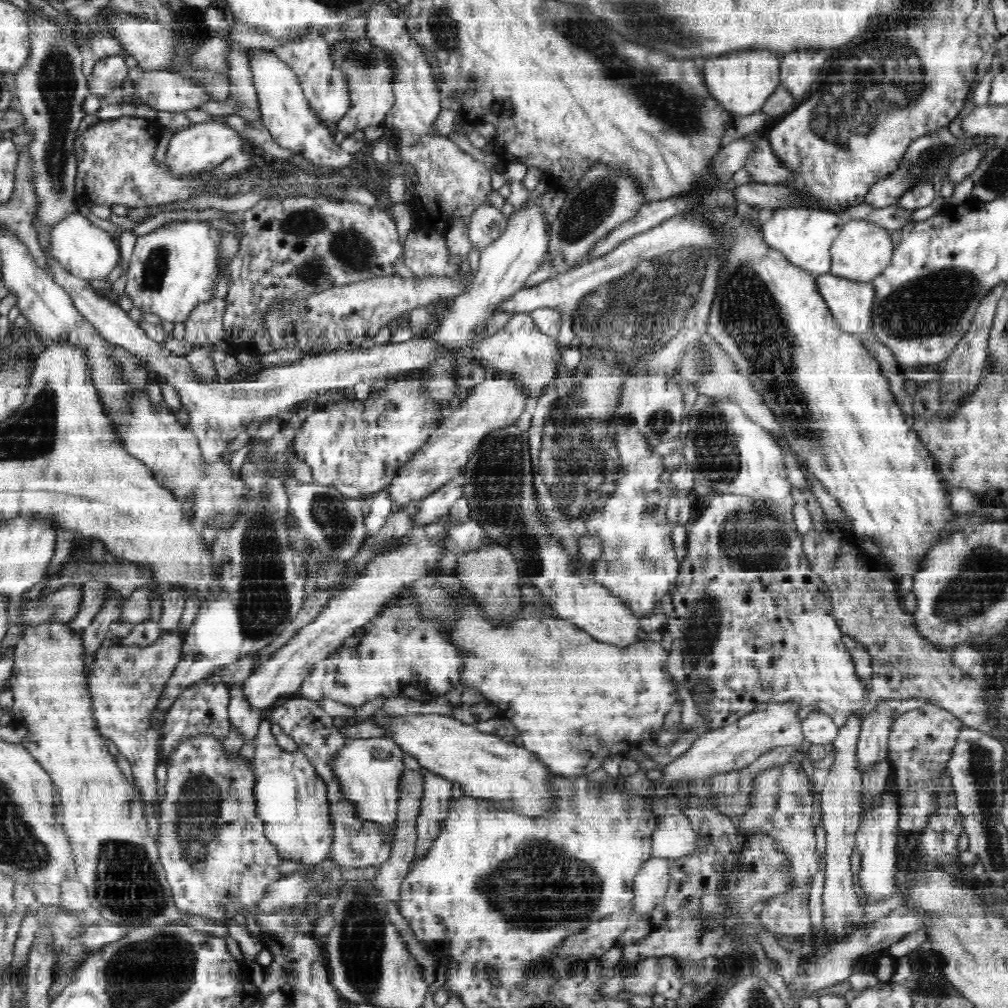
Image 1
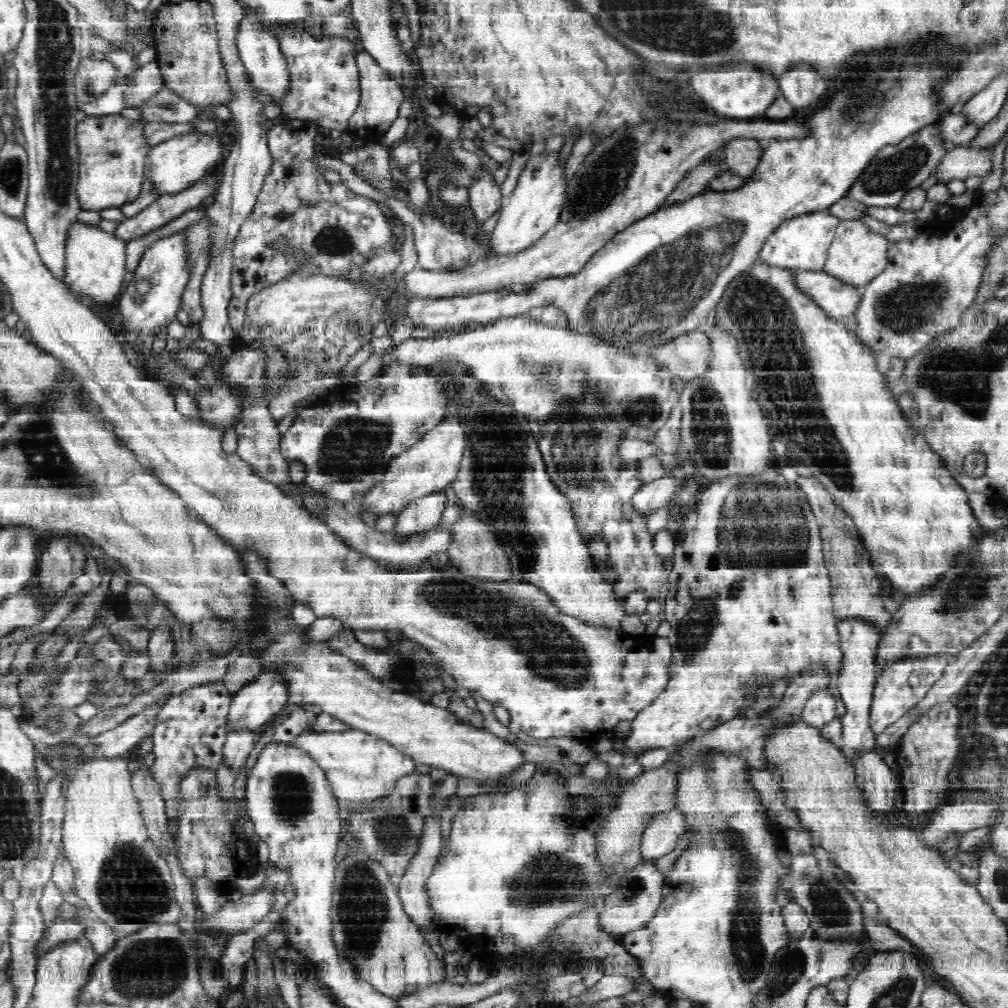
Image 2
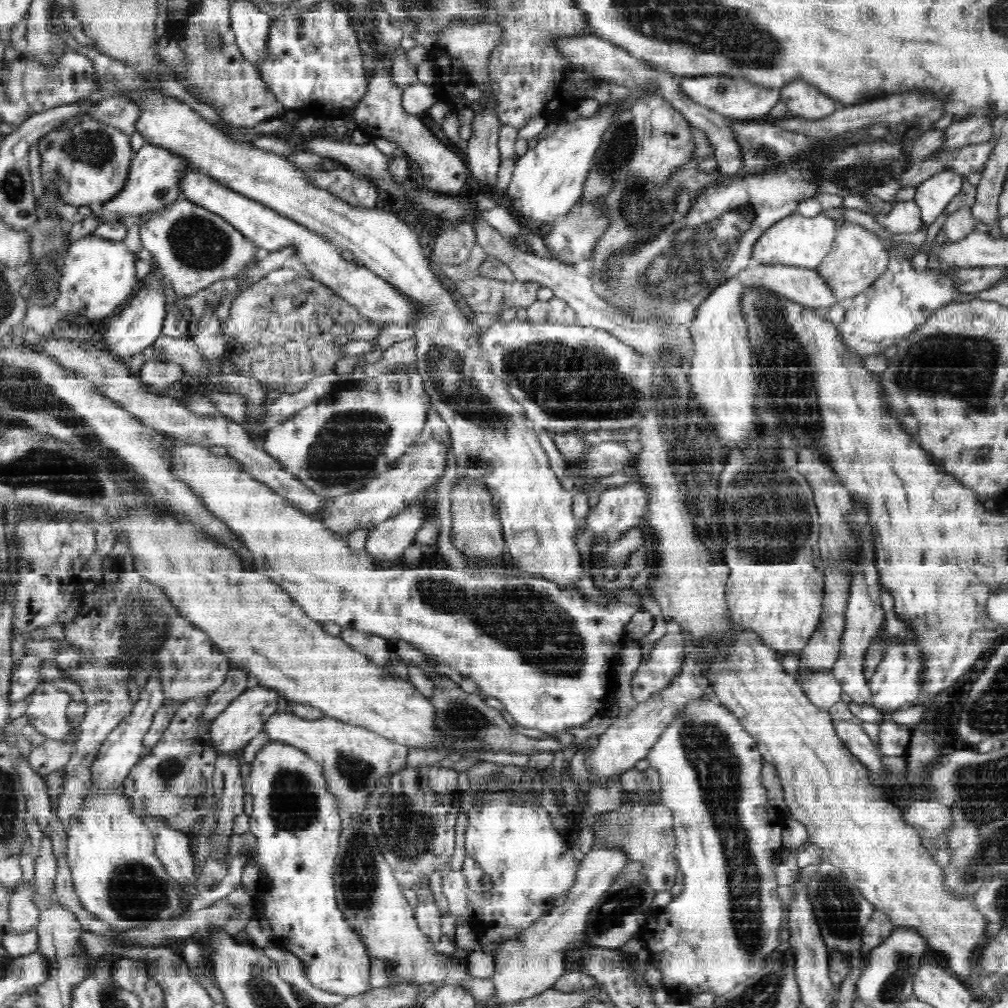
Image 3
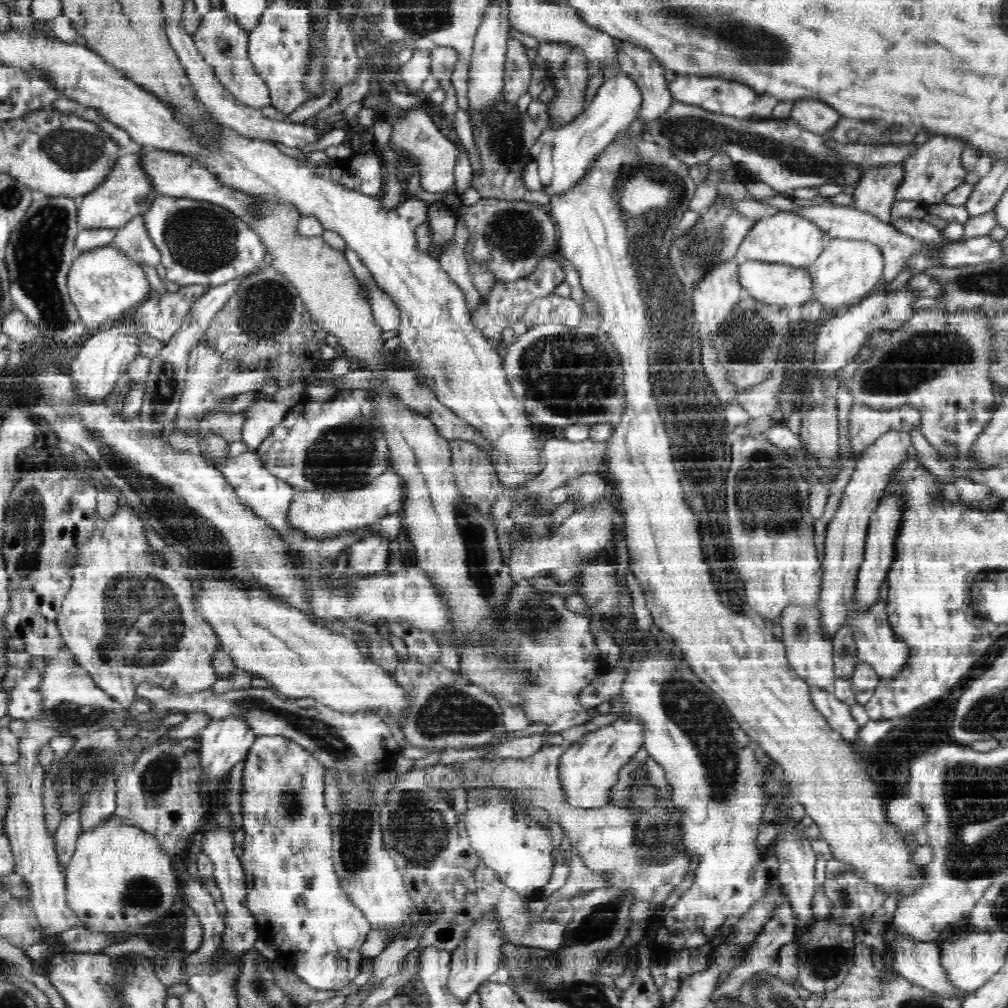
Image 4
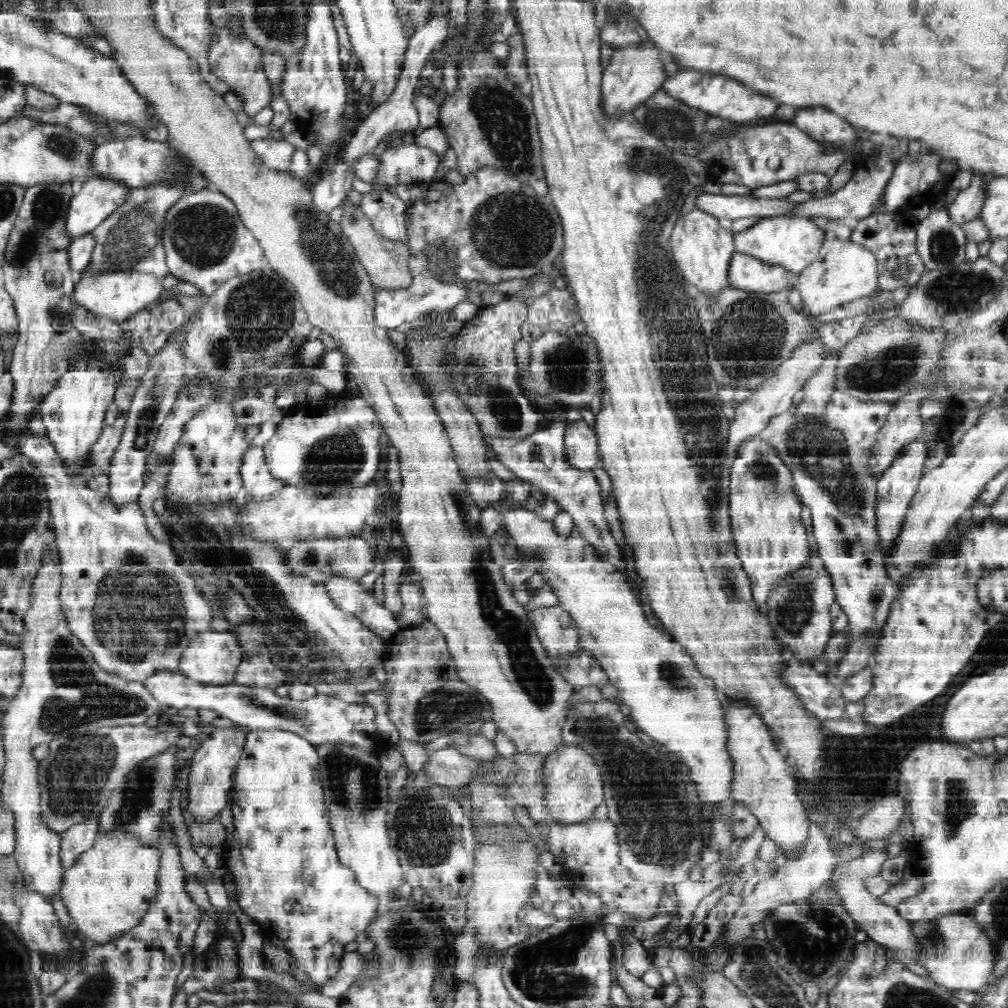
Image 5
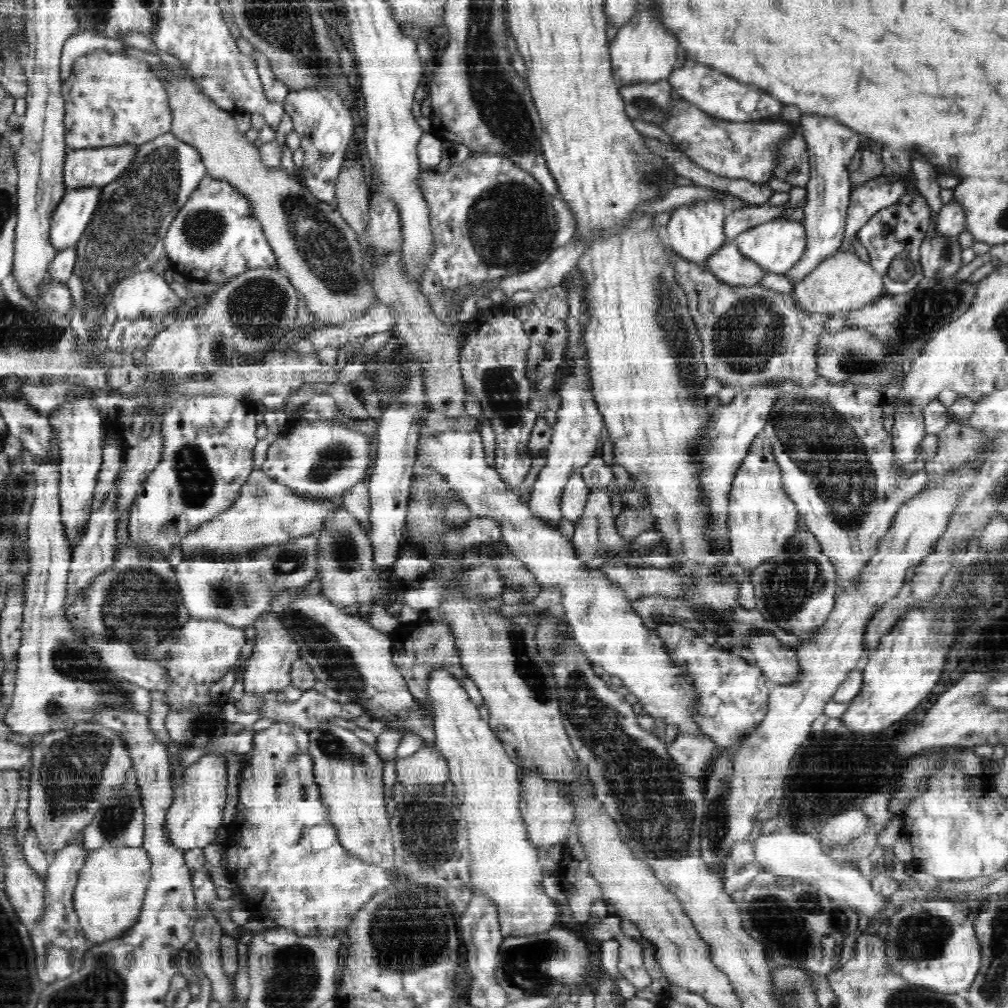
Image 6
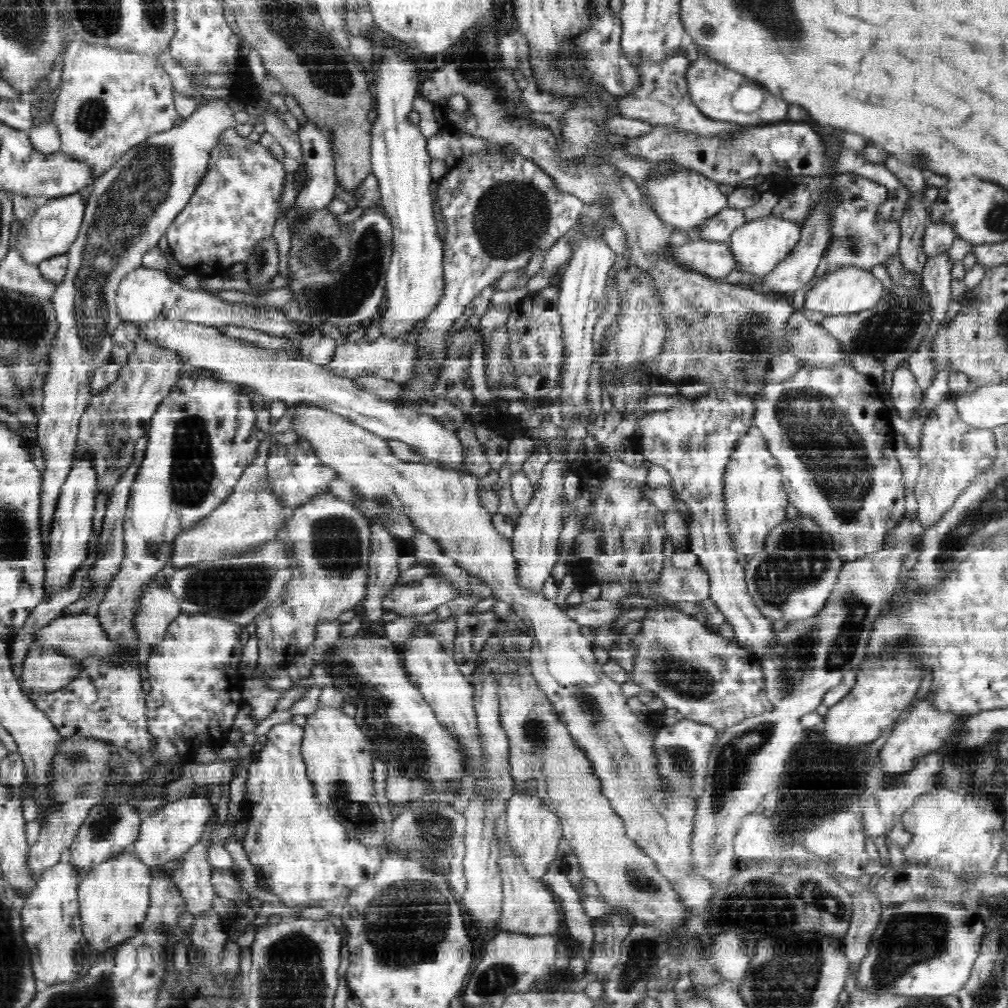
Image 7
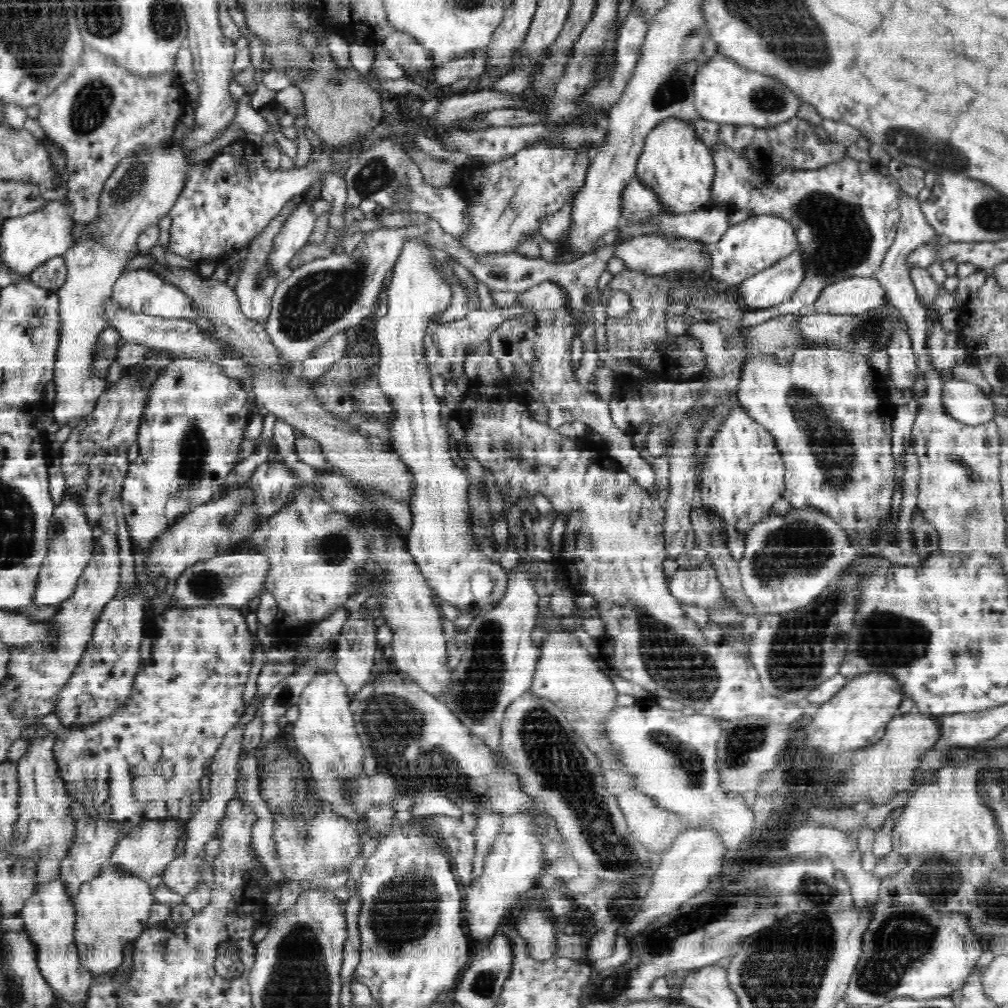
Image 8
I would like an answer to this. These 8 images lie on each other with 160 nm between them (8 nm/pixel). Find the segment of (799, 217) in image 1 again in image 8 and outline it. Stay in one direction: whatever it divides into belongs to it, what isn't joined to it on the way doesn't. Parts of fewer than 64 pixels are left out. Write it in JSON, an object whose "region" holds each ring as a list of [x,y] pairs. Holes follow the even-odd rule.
{"region":[[[754,215],[729,226],[718,238],[710,254],[711,276],[723,286],[740,284],[742,280],[760,272],[793,254],[798,248],[795,230],[776,215]]]}

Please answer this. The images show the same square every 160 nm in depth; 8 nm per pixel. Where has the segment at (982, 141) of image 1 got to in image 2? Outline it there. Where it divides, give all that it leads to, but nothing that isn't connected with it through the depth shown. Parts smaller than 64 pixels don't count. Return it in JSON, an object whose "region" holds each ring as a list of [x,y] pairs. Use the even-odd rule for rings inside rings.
{"region":[[[938,124],[922,128],[914,135],[908,136],[900,144],[884,146],[872,164],[860,172],[855,184],[851,187],[848,198],[862,202],[866,207],[890,206],[898,207],[899,203],[912,191],[919,189],[924,180],[934,176],[942,156],[950,149],[940,139],[941,131]]]}

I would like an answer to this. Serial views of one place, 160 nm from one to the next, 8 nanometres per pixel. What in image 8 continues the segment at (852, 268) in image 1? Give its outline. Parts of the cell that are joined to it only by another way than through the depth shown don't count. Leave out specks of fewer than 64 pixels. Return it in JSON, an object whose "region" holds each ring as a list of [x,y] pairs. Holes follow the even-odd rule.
{"region":[[[875,277],[849,278],[823,288],[815,312],[856,316],[886,304],[886,294]]]}

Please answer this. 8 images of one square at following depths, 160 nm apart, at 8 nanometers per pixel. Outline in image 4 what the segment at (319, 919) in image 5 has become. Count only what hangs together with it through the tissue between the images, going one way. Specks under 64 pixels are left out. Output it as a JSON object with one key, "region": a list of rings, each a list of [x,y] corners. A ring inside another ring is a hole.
{"region":[[[257,736],[247,755],[241,780],[244,782],[241,815],[246,832],[240,860],[248,886],[247,907],[256,919],[257,938],[290,954],[294,971],[308,986],[339,992],[360,974],[363,961],[360,948],[371,926],[365,913],[338,886],[338,876],[334,874],[331,817],[324,808],[326,769],[311,752],[285,736]]]}

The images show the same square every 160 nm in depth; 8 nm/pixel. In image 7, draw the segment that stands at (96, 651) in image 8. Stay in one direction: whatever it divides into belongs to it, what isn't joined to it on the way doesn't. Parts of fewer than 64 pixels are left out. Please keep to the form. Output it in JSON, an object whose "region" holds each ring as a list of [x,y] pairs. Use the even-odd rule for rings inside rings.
{"region":[[[200,372],[176,378],[174,384],[170,386],[170,392],[154,410],[145,434],[148,441],[143,460],[138,464],[136,475],[130,484],[130,498],[123,524],[125,560],[120,574],[110,585],[104,600],[100,602],[96,616],[102,633],[112,645],[112,652],[108,656],[86,656],[76,660],[79,668],[63,688],[32,694],[29,697],[64,737],[80,736],[109,740],[118,746],[139,748],[142,754],[146,754],[152,748],[152,737],[146,733],[146,692],[142,691],[143,681],[138,662],[138,644],[141,640],[137,619],[142,608],[142,600],[155,583],[157,574],[169,564],[176,536],[191,528],[200,518],[208,516],[208,512],[212,512],[218,504],[222,504],[234,490],[245,468],[259,455],[261,443],[251,433],[255,426],[255,418],[253,401],[241,393],[239,385],[220,380],[209,373],[200,375]]]}

